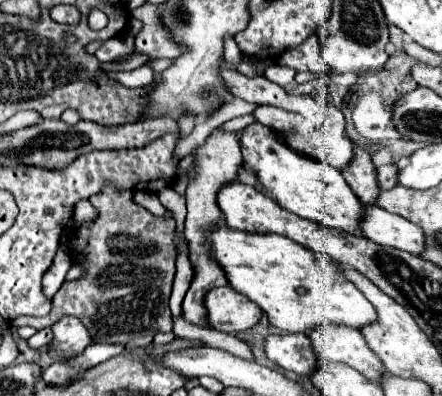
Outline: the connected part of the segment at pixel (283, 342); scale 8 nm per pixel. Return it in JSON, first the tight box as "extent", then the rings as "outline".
{"extent":[264,334,318,376],"outline":[[[272,334],[264,342],[266,356],[288,372],[308,376],[316,368],[318,354],[306,334]]]}

